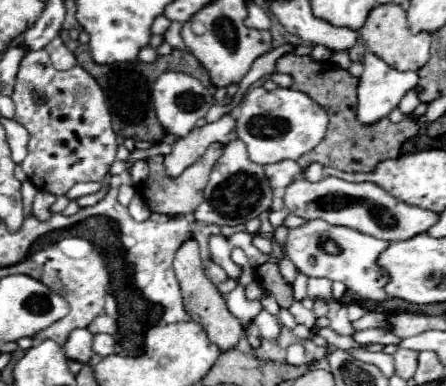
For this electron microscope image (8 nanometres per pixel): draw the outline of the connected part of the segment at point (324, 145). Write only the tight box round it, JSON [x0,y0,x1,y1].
[276,53,420,171]

